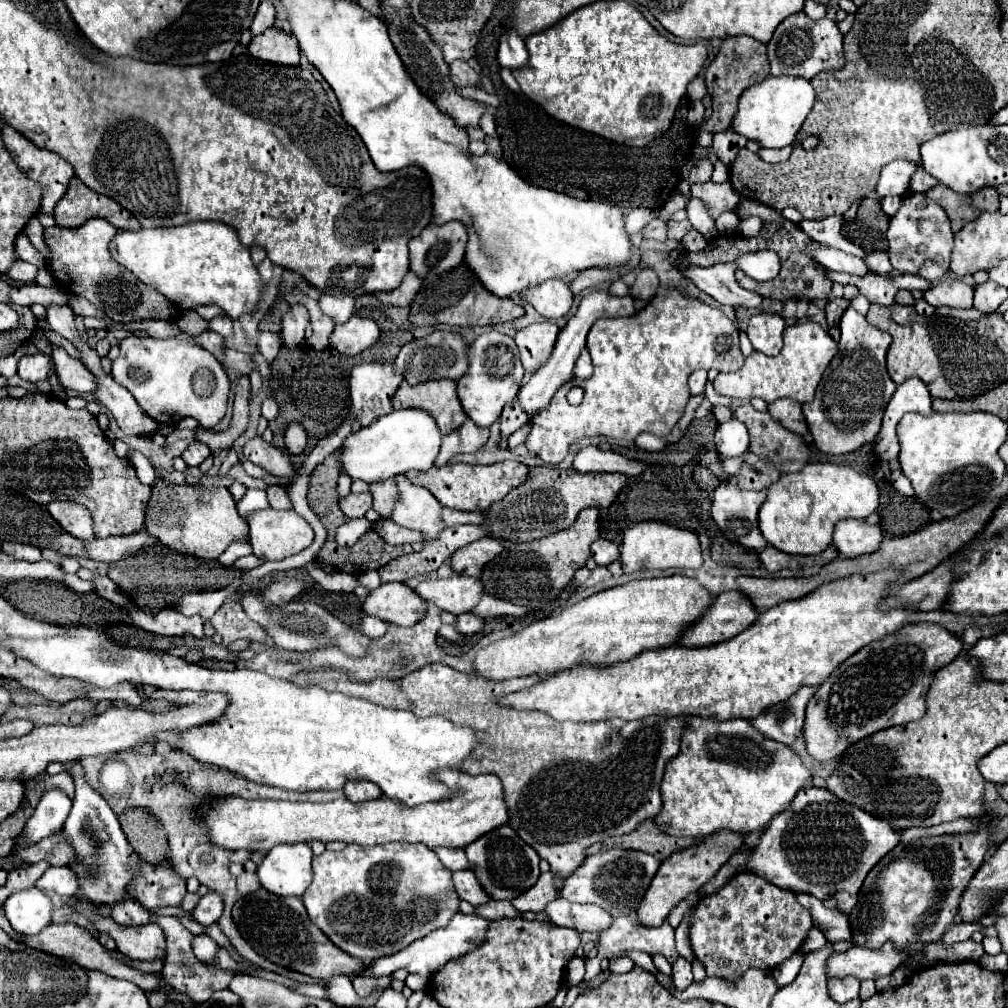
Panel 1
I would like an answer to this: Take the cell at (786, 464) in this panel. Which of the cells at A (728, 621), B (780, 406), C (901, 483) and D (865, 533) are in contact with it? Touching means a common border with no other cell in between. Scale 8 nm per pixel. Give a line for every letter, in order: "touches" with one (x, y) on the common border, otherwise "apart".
A: apart
B: touches (782, 425)
C: apart
D: apart

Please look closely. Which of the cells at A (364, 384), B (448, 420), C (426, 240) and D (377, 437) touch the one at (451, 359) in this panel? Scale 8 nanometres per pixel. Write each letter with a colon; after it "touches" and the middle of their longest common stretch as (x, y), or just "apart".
A: touches (395, 372)
B: touches (428, 380)
C: apart
D: apart

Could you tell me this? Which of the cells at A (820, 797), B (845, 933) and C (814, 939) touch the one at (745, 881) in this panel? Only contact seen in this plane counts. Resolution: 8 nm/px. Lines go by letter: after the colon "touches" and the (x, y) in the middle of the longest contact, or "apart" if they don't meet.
A: touches (770, 881)
B: touches (805, 908)
C: touches (806, 937)

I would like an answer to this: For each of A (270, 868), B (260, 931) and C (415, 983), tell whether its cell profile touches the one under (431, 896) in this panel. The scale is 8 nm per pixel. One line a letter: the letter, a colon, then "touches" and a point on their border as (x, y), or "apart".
A: touches (312, 877)
B: touches (328, 936)
C: apart

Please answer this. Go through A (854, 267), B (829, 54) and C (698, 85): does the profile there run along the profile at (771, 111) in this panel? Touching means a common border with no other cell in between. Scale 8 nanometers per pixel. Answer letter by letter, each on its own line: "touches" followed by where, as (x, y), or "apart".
A: apart
B: touches (790, 75)
C: apart

